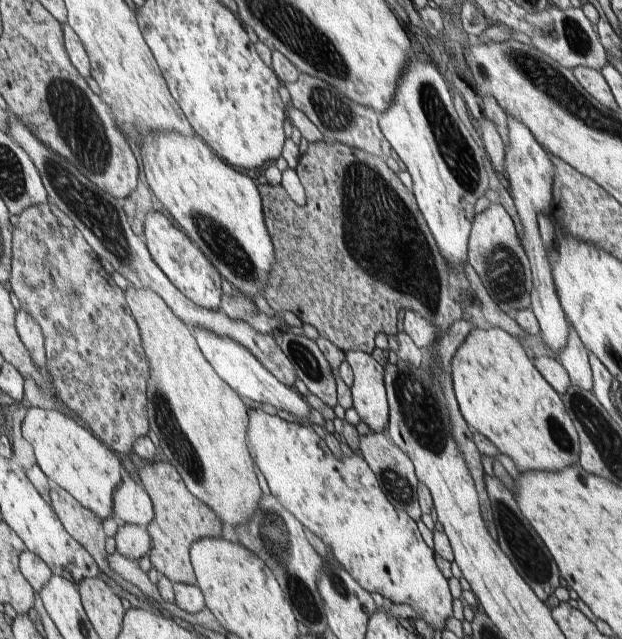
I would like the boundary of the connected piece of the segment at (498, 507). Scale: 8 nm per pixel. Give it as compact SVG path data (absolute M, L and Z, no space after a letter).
M486 475L486 489L488 489L488 495L491 496L492 511L494 511L498 531L498 543L500 543L502 551L510 557L512 563L515 563L516 571L523 575L524 580L532 587L539 599L544 602L548 601L554 591L560 587L560 581L562 581L560 579L561 572L552 553L522 513L514 493L500 479L496 478L495 475Z

